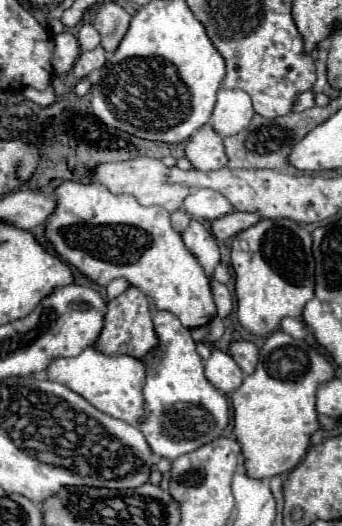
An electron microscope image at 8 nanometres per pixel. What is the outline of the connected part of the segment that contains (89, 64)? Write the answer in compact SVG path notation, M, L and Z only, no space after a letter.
M97 46L95 50L89 50L89 52L81 52L75 66L73 66L73 74L75 78L85 78L89 72L101 68L105 64L105 50L101 46Z

